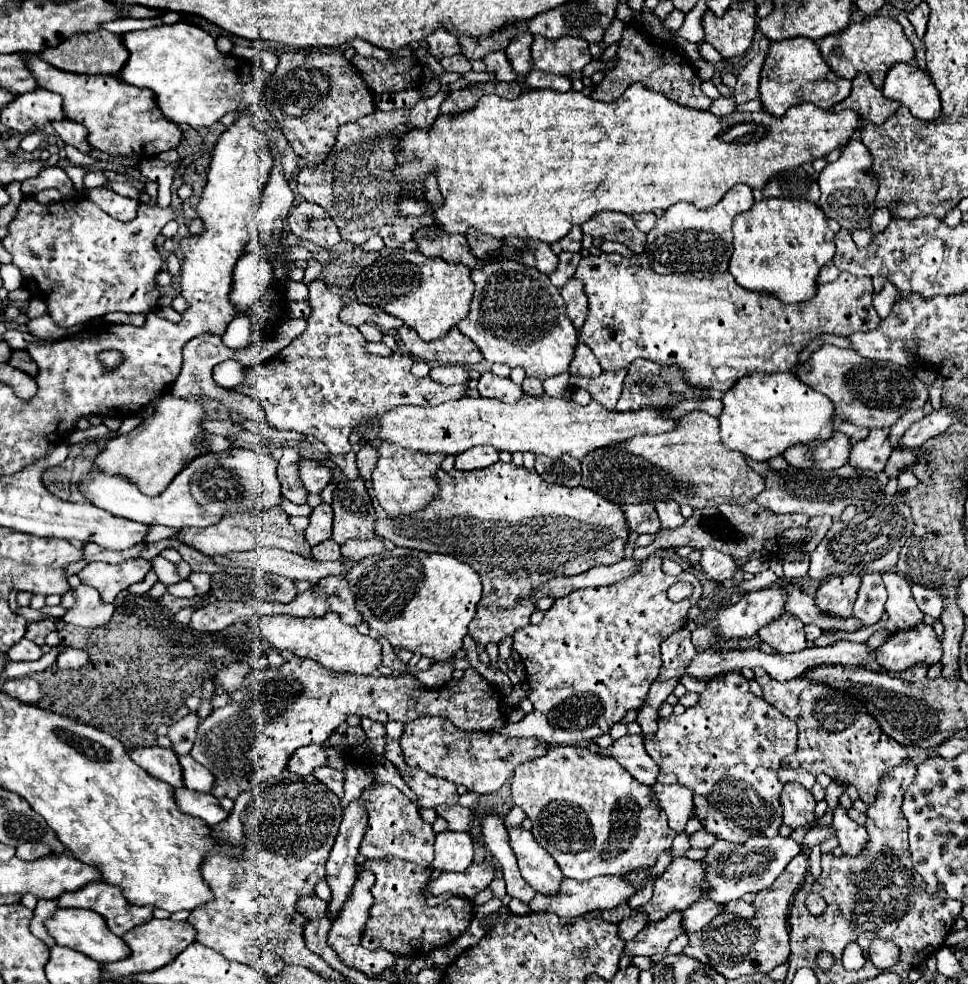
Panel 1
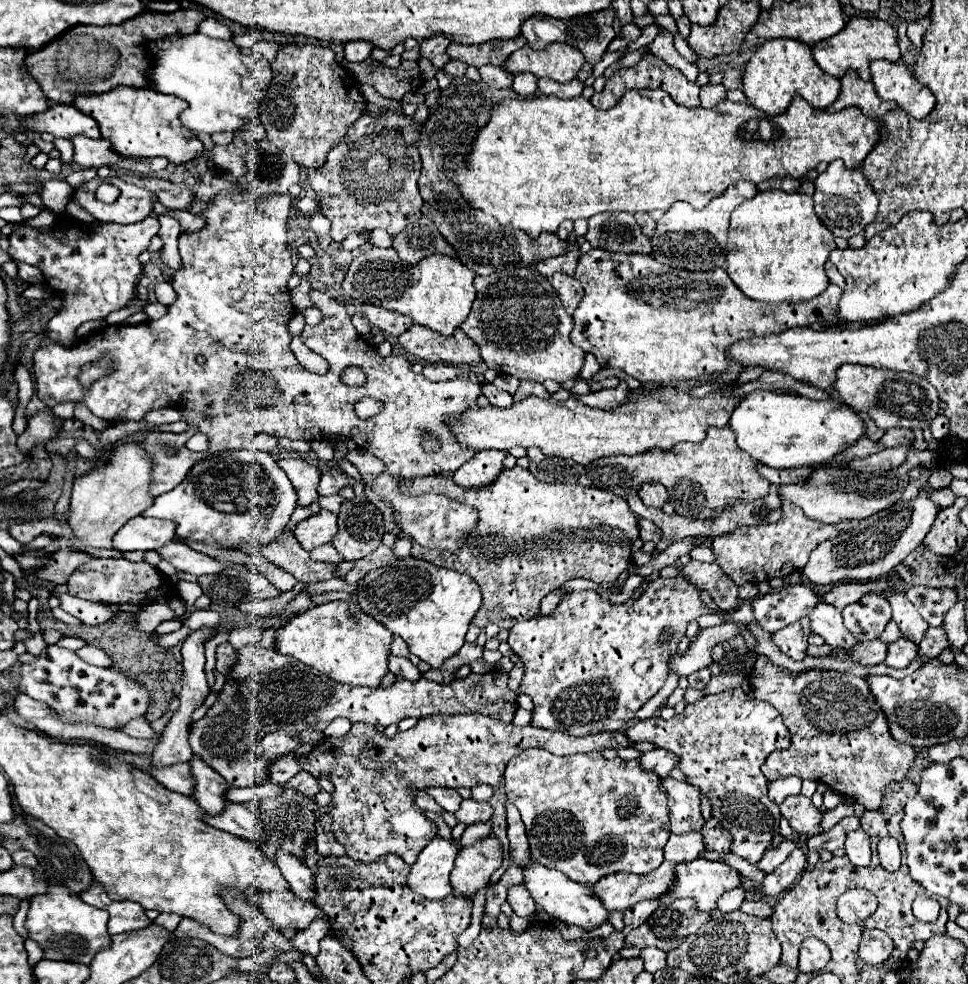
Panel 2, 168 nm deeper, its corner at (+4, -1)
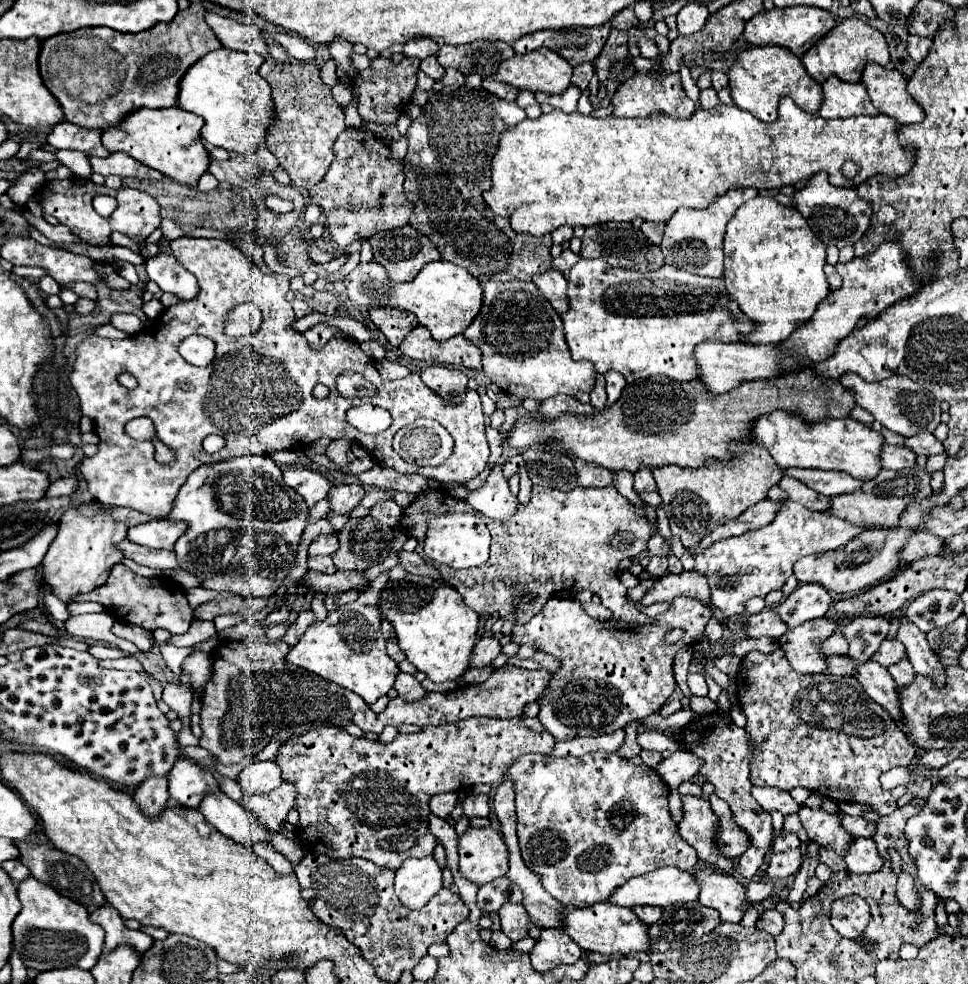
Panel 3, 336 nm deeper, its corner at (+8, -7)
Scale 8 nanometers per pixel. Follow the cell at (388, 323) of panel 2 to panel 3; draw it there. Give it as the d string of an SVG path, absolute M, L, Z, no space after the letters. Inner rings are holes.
M371 308L369 318L395 348L417 326L417 320L411 312L403 312L395 308Z

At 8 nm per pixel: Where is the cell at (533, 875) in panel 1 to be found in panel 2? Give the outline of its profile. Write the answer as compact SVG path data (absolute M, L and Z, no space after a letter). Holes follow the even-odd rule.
M533 862L525 872L525 888L529 890L531 898L537 902L539 908L543 908L549 916L565 922L565 924L573 924L583 928L585 932L591 932L595 928L599 928L603 922L607 922L609 912L603 908L601 900L593 894L591 888L583 886L583 884L575 884L573 880L569 880L565 874L559 874L557 870L539 866L537 862Z

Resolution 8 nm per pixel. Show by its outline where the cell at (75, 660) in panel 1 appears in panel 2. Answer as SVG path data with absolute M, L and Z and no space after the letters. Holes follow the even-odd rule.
M85 646L81 650L77 650L77 654L85 660L85 662L91 662L91 664L97 664L97 666L111 666L111 658L97 646Z

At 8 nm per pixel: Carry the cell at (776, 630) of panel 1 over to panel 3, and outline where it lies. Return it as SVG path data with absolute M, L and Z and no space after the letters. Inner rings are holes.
M823 616L809 620L795 630L785 632L779 638L779 646L785 652L789 664L793 670L801 674L817 674L817 672L827 672L825 664L825 654L821 654L819 644L821 640L829 638L837 630L837 624Z

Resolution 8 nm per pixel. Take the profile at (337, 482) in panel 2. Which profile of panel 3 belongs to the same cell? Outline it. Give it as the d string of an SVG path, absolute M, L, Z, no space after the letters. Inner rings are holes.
M339 484L339 486L333 486L331 492L327 494L327 500L329 500L329 506L333 512L337 514L347 514L349 510L353 510L355 506L359 506L359 500L363 498L365 490L361 484Z

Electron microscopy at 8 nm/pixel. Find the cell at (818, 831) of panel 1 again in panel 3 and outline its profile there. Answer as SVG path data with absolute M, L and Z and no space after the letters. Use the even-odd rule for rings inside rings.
M843 814L843 816L841 816L841 826L843 826L849 834L853 834L855 838L857 838L857 836L869 838L869 836L875 834L875 826L873 826L871 822L867 822L867 820L863 820L861 816L847 816L847 814Z

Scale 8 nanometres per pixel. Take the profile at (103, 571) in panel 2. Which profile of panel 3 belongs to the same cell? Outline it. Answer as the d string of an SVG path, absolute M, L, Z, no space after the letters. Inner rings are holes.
M125 564L111 568L107 582L87 594L75 596L75 602L99 602L107 612L115 614L119 620L137 624L137 626L167 626L171 634L185 634L189 630L193 612L187 604L185 592L179 584L169 580L169 586L163 578L141 578L133 574Z

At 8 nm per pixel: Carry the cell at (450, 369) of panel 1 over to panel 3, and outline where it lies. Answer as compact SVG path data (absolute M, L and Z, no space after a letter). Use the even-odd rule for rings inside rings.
M427 366L421 370L421 380L439 394L459 394L467 390L467 374L451 366Z

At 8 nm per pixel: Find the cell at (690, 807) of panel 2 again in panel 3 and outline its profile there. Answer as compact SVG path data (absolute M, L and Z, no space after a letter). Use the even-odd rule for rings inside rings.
M681 796L683 802L683 820L679 826L679 836L697 850L697 856L701 862L707 862L709 866L731 872L733 860L719 854L715 848L715 828L719 826L717 816L713 814L709 802L697 798L697 796Z

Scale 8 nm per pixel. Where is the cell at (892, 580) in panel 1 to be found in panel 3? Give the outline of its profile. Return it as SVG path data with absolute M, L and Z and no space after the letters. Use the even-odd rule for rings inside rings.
M903 622L899 626L897 640L905 644L907 658L913 664L913 668L915 668L917 674L931 676L937 686L945 684L945 676L943 676L945 668L939 664L937 654L929 648L925 634L919 632L919 628L913 622Z

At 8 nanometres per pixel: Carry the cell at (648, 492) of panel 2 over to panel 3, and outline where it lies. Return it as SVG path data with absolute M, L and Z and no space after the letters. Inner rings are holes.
M639 468L635 472L635 492L641 494L641 492L655 492L657 490L657 484L651 476L651 470L649 468Z

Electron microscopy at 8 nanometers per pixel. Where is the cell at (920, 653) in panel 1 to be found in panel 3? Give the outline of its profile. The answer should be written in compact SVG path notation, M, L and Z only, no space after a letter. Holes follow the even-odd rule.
M907 658L899 660L899 664L893 664L893 666L891 666L891 668L887 668L887 670L889 670L889 674L893 676L893 680L897 682L897 686L907 686L907 684L911 684L911 682L913 682L915 672L913 672L911 662L909 662Z

